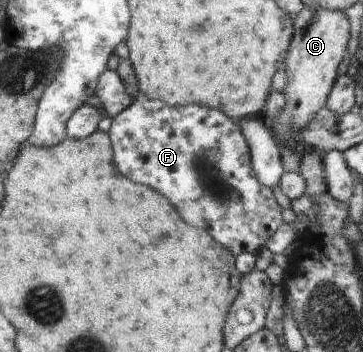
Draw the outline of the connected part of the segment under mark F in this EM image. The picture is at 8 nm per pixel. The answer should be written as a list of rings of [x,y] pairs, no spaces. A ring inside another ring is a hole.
[[[139,92],[129,107],[113,116],[108,133],[119,173],[131,181],[149,185],[151,189],[159,189],[159,193],[171,199],[189,225],[206,229],[231,253],[255,254],[283,227],[281,207],[277,205],[271,189],[256,177],[253,155],[241,123],[227,117],[221,110],[191,104],[168,106],[164,101],[148,98]]]

